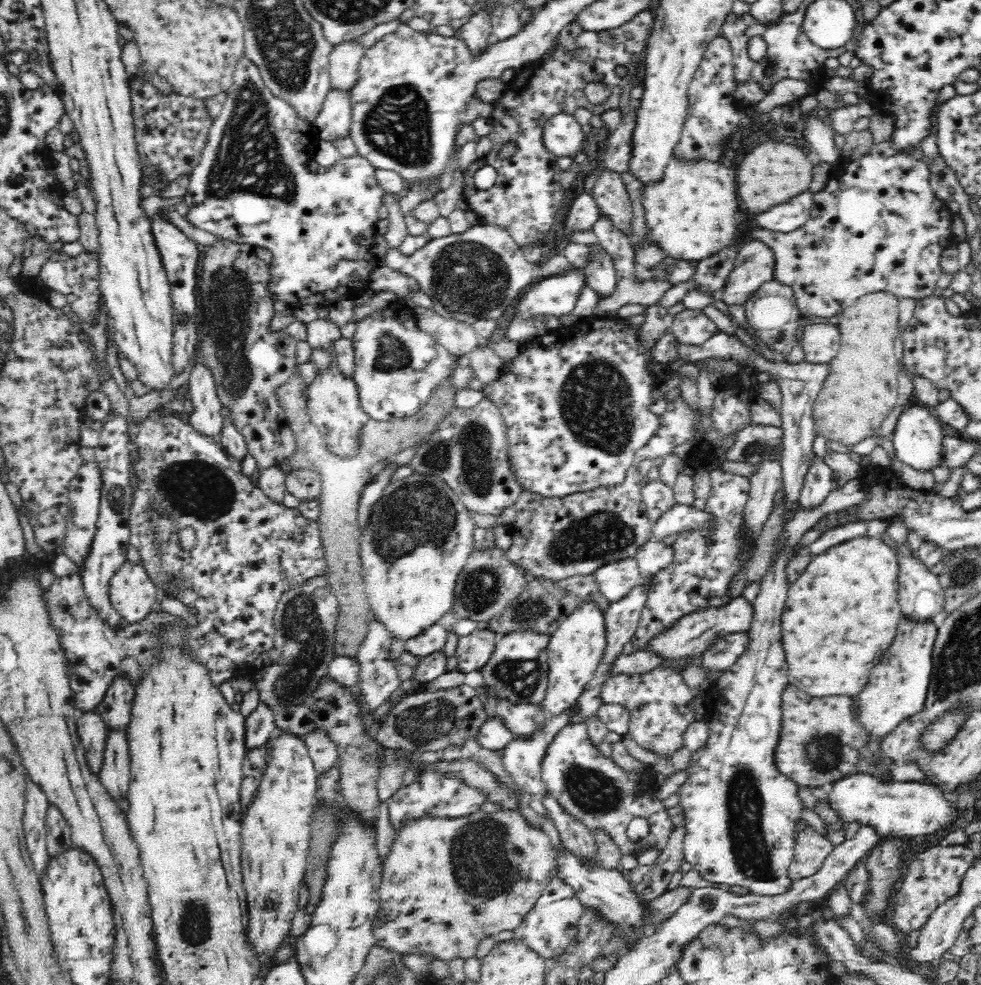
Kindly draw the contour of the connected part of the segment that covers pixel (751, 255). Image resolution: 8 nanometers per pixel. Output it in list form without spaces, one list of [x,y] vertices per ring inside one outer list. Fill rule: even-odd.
[[[748,238],[740,247],[730,280],[719,297],[727,305],[743,305],[762,284],[774,279],[774,268],[772,249],[760,240]]]

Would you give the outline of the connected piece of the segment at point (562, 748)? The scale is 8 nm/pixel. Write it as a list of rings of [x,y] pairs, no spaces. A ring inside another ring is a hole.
[[[587,721],[569,723],[556,734],[543,758],[541,773],[547,790],[557,798],[557,801],[571,816],[582,821],[590,832],[604,829],[613,838],[613,841],[619,846],[624,855],[631,854],[637,858],[642,852],[646,852],[650,848],[661,851],[666,846],[667,840],[675,828],[671,816],[668,814],[668,807],[664,808],[662,800],[652,798],[652,795],[656,792],[654,780],[638,773],[628,773],[615,765],[610,757],[602,756],[589,737]],[[635,818],[646,819],[648,825],[650,825],[650,831],[648,836],[640,837],[636,842],[630,842],[626,832],[629,823]]]

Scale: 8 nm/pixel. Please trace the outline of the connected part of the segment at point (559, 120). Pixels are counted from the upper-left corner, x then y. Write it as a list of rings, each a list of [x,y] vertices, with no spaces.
[[[560,113],[551,116],[543,128],[543,141],[556,156],[574,157],[580,149],[584,132],[574,115]]]

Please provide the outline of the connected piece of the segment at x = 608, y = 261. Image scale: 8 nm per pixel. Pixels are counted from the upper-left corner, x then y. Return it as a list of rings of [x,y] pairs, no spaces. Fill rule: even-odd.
[[[600,243],[589,248],[591,253],[582,269],[585,284],[599,293],[601,298],[609,297],[617,284],[614,260]]]

